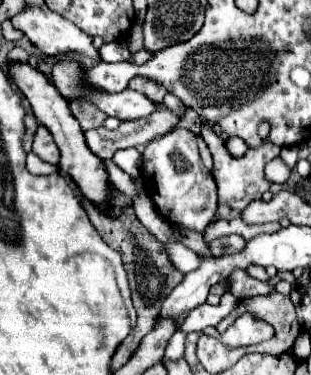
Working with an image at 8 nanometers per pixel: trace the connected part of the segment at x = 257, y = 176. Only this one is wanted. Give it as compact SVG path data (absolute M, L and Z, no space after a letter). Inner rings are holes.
M203 125L201 127L201 133L203 141L207 143L211 155L213 155L213 177L217 181L217 189L219 189L219 203L223 205L229 205L229 207L247 207L251 201L257 201L261 199L261 195L269 189L269 181L265 179L265 165L267 161L271 161L273 157L279 155L281 147L279 145L273 145L271 141L263 141L263 145L259 145L257 148L249 148L247 153L243 157L233 157L227 147L225 147L225 139L221 135L215 133L213 127L207 127Z

